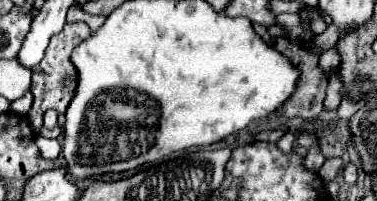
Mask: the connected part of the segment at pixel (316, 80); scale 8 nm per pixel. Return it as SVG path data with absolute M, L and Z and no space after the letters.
M286 37L274 39L274 45L296 69L300 69L298 85L292 97L274 113L276 117L304 117L314 121L322 111L326 97L326 77L318 67L318 55L306 51L300 43L292 43Z

